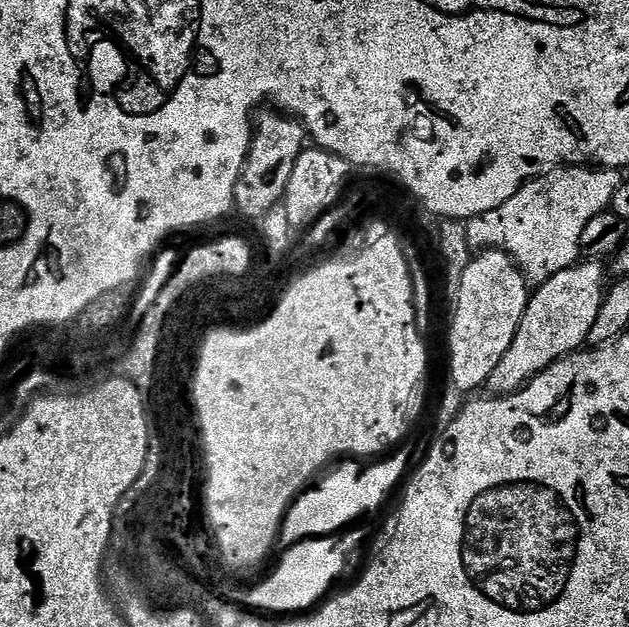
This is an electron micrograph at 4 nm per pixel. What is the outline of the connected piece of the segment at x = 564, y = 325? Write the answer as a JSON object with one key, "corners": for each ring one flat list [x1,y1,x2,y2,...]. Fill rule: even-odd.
{"corners":[[579,261,537,284,516,329,516,337,512,337,512,345,508,345,508,353,504,353,500,365,492,369,488,387,494,390,491,392,495,396,519,391,557,359,571,355,589,340,592,324,596,322,608,290,606,271,602,266,598,261]]}

